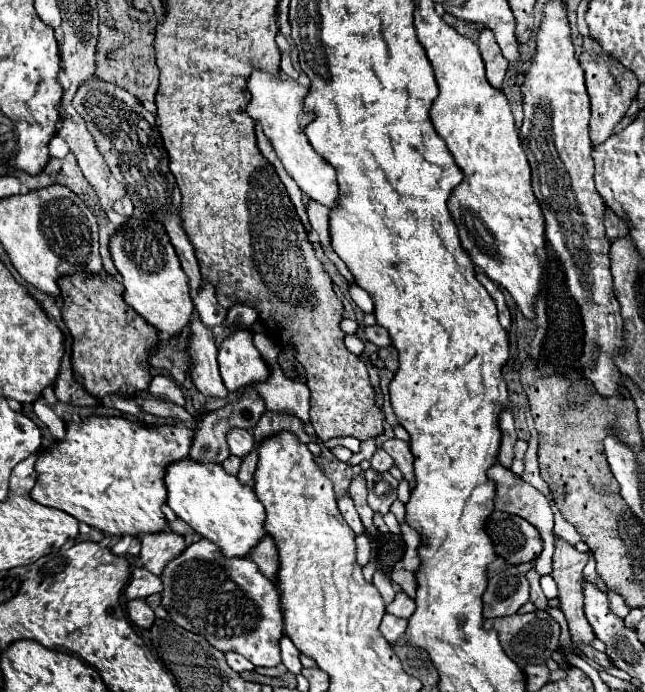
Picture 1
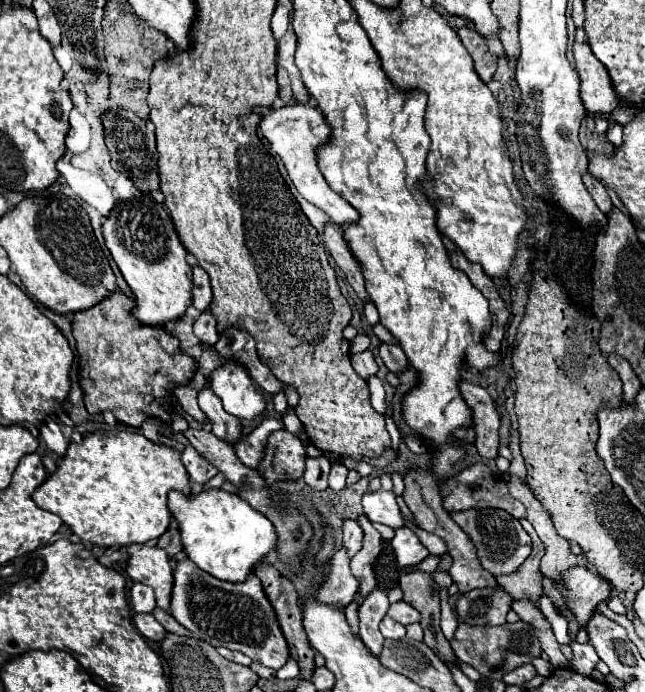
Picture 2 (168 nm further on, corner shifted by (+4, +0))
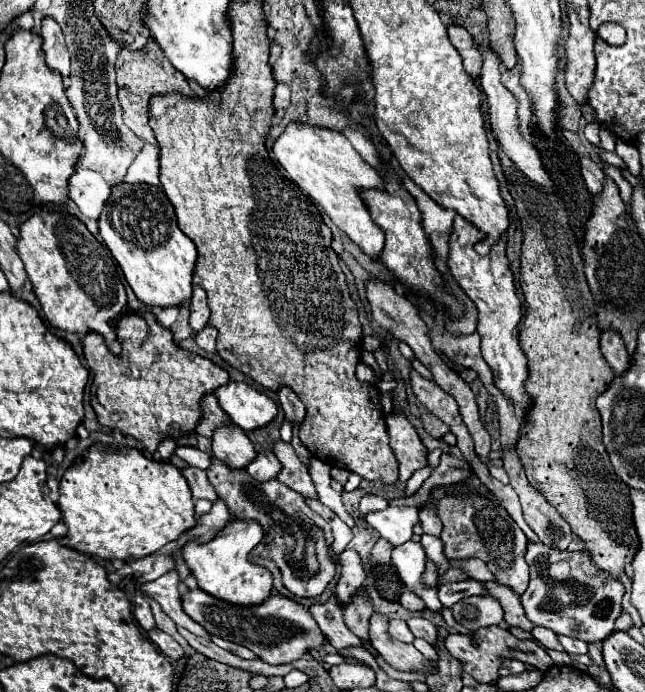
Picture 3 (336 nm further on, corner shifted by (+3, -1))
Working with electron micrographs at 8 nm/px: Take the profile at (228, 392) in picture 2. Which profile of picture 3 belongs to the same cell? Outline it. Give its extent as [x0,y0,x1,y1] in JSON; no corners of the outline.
[215,382,277,432]

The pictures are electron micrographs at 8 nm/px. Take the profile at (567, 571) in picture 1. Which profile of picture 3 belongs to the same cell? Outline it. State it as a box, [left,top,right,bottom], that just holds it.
[503,450,573,550]

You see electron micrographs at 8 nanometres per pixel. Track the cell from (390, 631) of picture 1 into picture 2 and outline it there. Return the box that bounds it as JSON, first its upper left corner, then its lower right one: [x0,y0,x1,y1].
[380,617,406,639]

